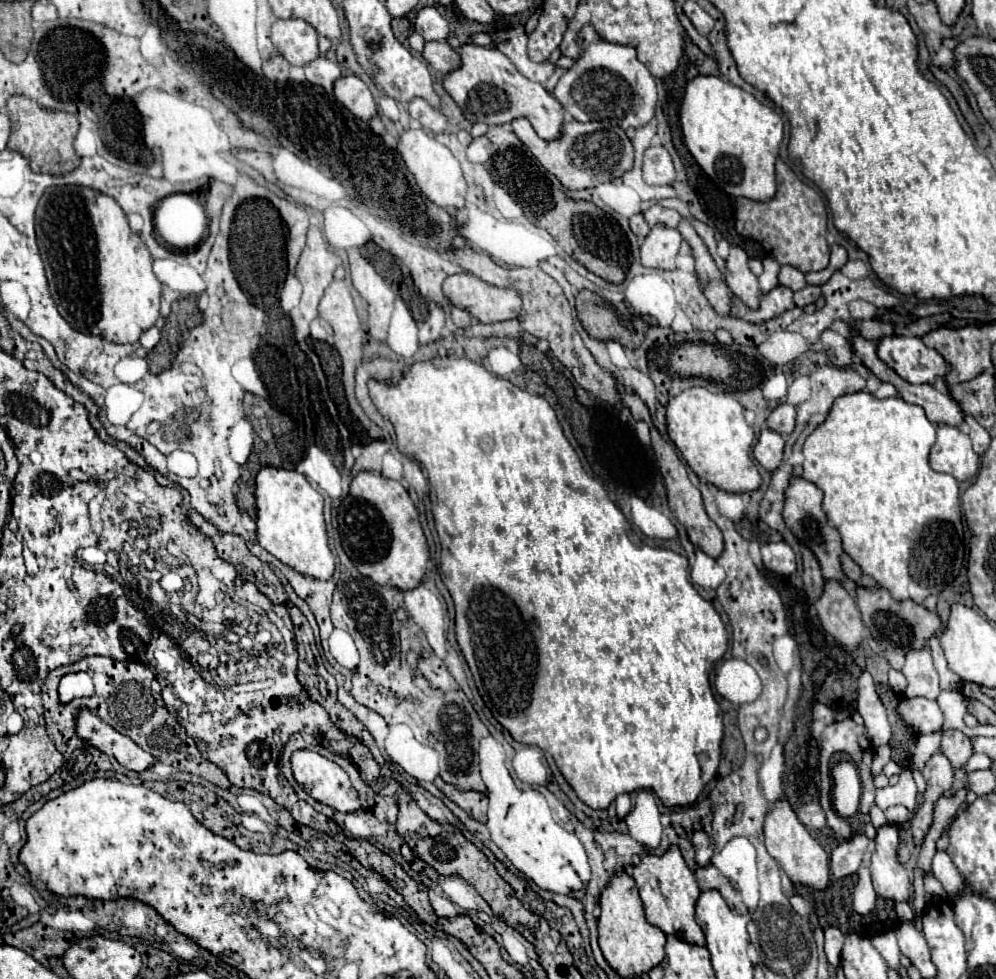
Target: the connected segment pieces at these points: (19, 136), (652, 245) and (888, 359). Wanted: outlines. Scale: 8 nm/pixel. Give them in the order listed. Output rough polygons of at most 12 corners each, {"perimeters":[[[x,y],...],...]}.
{"perimeters":[[[28,97],[8,99],[8,147],[36,173],[80,165],[78,119]],[[654,225],[640,245],[642,265],[676,269],[678,229]],[[886,337],[878,357],[914,385],[950,363],[918,337]]]}

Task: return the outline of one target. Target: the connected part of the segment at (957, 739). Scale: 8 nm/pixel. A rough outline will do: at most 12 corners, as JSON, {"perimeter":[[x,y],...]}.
{"perimeter":[[962,731],[942,733],[942,753],[954,769],[972,757],[972,743]]}

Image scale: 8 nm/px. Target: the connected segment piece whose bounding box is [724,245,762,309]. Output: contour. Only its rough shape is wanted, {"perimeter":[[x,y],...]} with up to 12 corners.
{"perimeter":[[730,245],[726,283],[750,309],[760,303],[748,253]]}

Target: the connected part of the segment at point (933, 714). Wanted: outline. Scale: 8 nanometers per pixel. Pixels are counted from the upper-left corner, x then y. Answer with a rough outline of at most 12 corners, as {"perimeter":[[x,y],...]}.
{"perimeter":[[902,699],[898,713],[918,733],[942,731],[936,701]]}

